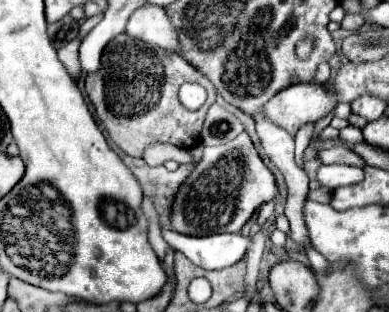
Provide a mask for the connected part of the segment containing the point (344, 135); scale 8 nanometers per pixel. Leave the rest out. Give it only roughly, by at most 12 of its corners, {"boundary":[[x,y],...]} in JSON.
{"boundary":[[351,126],[341,130],[341,138],[347,146],[363,142],[361,130]]}

